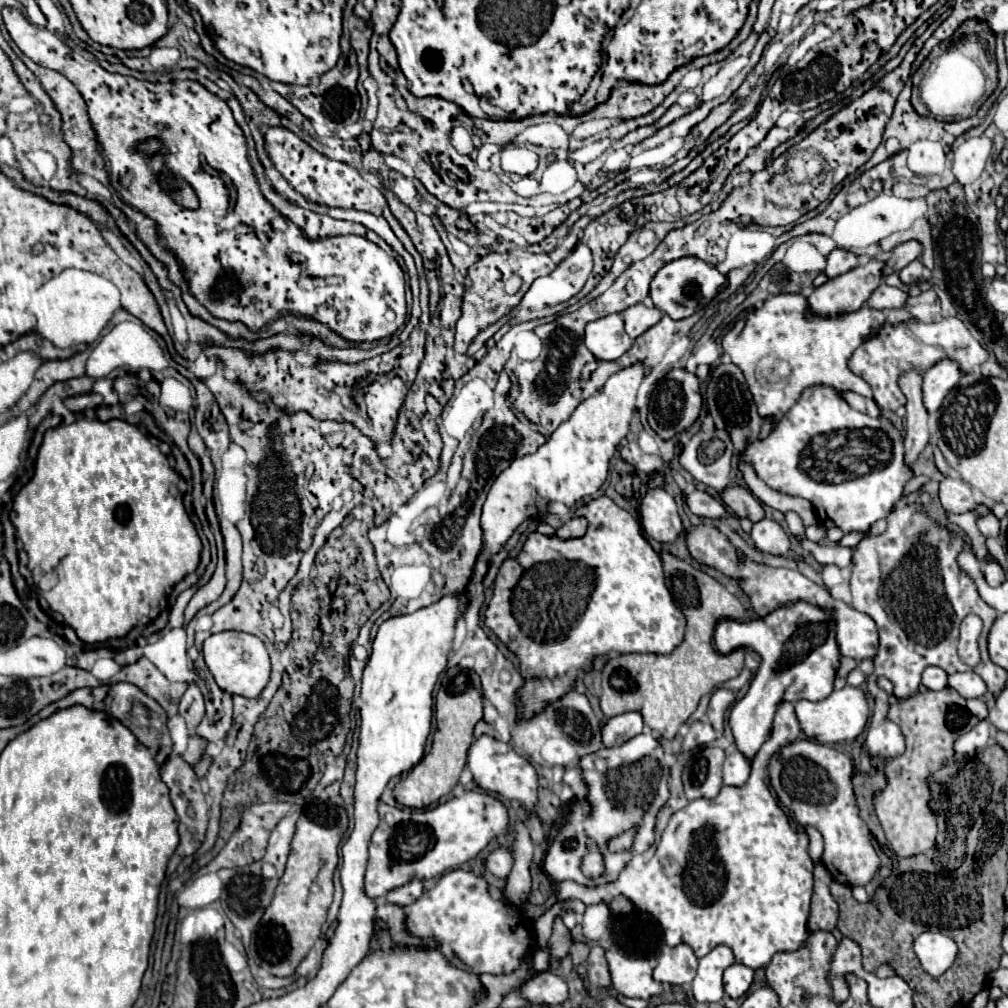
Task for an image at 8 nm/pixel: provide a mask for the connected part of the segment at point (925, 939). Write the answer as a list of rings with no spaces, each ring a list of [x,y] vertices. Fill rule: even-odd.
[[[924,932],[914,940],[914,952],[922,968],[932,976],[942,976],[956,960],[958,946],[940,932]]]

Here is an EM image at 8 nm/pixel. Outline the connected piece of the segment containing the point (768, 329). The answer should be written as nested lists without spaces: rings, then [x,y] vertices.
[[[776,294],[764,302],[762,308],[754,310],[746,318],[738,320],[732,330],[722,338],[724,354],[730,356],[730,360],[744,372],[748,388],[754,396],[754,402],[758,406],[758,414],[770,416],[774,424],[798,402],[800,394],[808,386],[832,386],[836,390],[854,390],[865,397],[872,398],[872,388],[859,376],[850,371],[848,358],[850,354],[870,336],[878,334],[884,326],[886,318],[882,310],[872,310],[868,304],[854,312],[840,312],[836,316],[822,316],[822,314],[810,314],[808,312],[808,300],[798,294]]]

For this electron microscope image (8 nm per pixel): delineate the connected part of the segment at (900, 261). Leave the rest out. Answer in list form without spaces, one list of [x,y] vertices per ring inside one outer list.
[[[910,240],[910,242],[904,242],[904,244],[896,246],[894,248],[894,254],[886,260],[884,276],[892,274],[892,272],[900,272],[904,266],[908,266],[916,258],[920,258],[920,254],[922,254],[922,246],[916,240]]]

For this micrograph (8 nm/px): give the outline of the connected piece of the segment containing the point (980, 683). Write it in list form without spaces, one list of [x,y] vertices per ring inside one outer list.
[[[962,672],[962,674],[950,674],[948,686],[954,688],[964,698],[980,698],[986,694],[986,684],[976,672]]]

